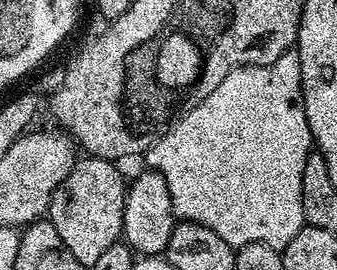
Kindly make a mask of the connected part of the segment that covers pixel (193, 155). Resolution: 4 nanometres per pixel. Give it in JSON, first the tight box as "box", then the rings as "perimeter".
{"box":[146,50,314,249],"perimeter":[[[295,50],[282,53],[278,61],[265,67],[236,67],[210,97],[206,97],[194,109],[190,109],[176,121],[169,131],[146,153],[147,166],[153,171],[160,171],[166,177],[166,185],[170,185],[170,201],[172,210],[176,212],[177,220],[197,223],[206,229],[214,229],[222,241],[229,243],[234,249],[239,249],[251,243],[270,245],[282,249],[296,239],[296,234],[305,227],[304,214],[302,213],[302,173],[306,169],[306,157],[313,154],[314,144],[310,125],[306,121],[306,109],[302,97],[302,69],[300,59]]]}

